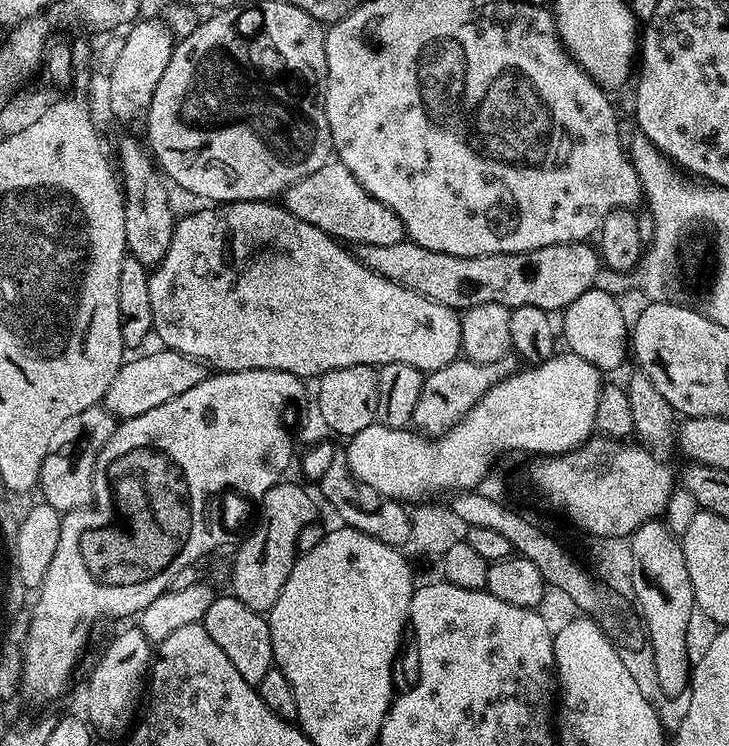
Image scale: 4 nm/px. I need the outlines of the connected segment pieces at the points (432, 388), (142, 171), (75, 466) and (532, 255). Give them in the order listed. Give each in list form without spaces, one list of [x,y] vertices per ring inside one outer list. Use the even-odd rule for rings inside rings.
[[[508,353],[495,362],[475,363],[458,358],[440,370],[427,373],[412,414],[413,427],[430,438],[440,436],[471,410],[489,390],[521,369],[516,353]]]
[[[132,136],[122,137],[116,148],[116,156],[114,152],[114,160],[118,165],[118,179],[124,191],[127,255],[138,258],[138,262],[145,266],[155,266],[162,262],[172,241],[174,215],[172,204],[168,201],[169,185],[158,171],[149,149],[141,141],[140,144]]]
[[[97,406],[82,410],[82,414],[74,414],[74,418],[66,418],[66,422],[54,430],[40,467],[38,492],[44,495],[41,496],[43,503],[54,506],[54,510],[61,514],[91,505],[94,462],[110,434],[114,434],[117,423],[117,417],[111,416],[107,408]]]
[[[402,239],[394,246],[370,246],[361,244],[358,259],[374,274],[406,286],[447,308],[467,310],[474,306],[501,304],[514,309],[518,306],[538,306],[549,314],[559,313],[578,294],[596,283],[602,269],[600,253],[588,242],[542,246],[529,252],[510,254],[486,254],[485,256],[455,256],[438,254],[438,250],[426,250],[413,240]]]

